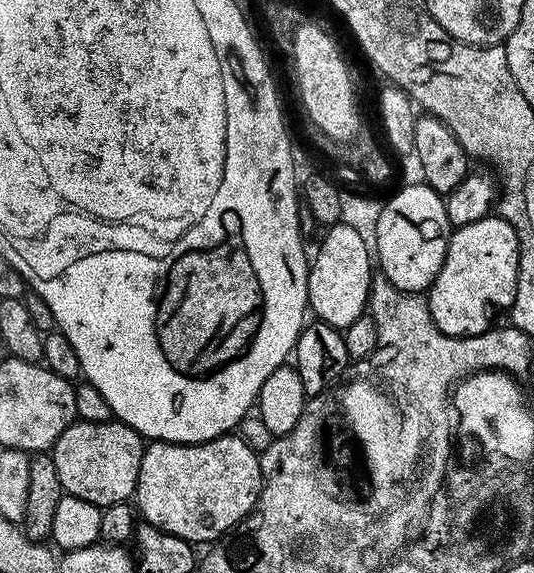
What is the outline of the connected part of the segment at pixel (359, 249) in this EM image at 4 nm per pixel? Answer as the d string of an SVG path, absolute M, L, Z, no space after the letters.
M340 224L326 231L319 251L313 254L307 272L307 304L316 319L336 328L353 324L368 309L371 290L373 254L350 224Z

